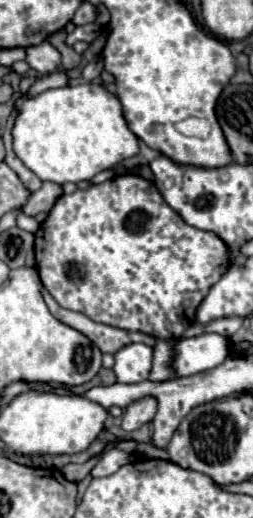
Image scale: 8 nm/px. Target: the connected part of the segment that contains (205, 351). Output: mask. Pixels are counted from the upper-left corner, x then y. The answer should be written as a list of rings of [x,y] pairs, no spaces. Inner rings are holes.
[[[203,334],[179,340],[175,346],[175,374],[193,376],[225,362],[231,354],[231,342],[221,334]]]

